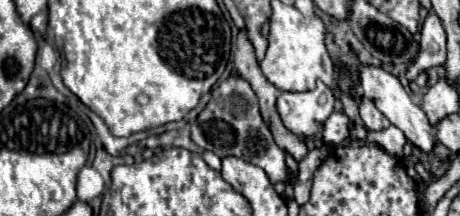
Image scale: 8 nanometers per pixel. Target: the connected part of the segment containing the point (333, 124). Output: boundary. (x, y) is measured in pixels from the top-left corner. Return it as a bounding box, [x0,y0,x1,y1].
[322,112,350,146]

